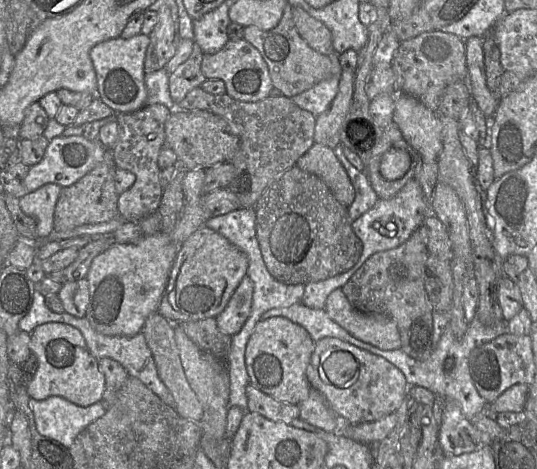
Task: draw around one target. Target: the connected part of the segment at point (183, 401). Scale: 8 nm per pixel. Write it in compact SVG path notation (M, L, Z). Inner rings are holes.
M154 312L146 319L142 332L152 353L158 376L173 396L174 409L182 418L198 423L202 419L204 411L186 378L175 341L175 324L159 312Z

